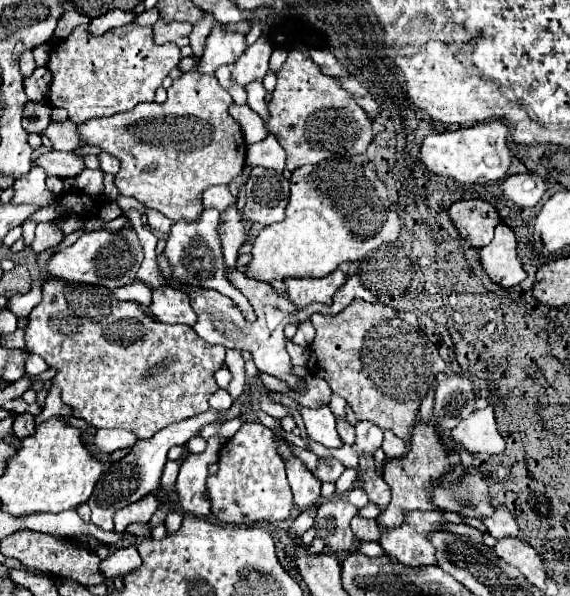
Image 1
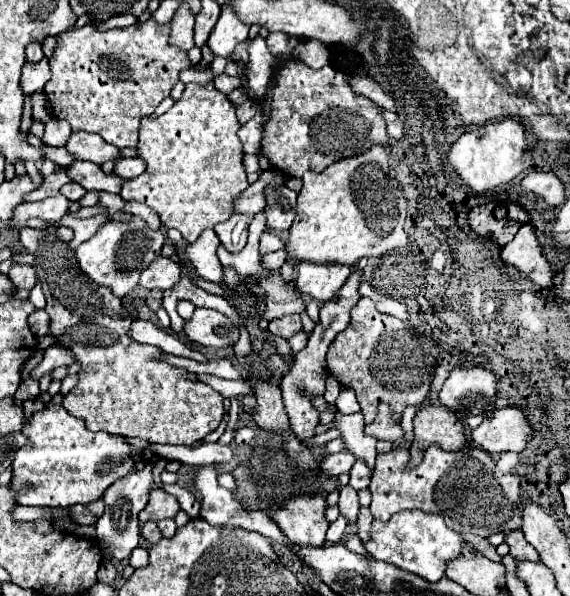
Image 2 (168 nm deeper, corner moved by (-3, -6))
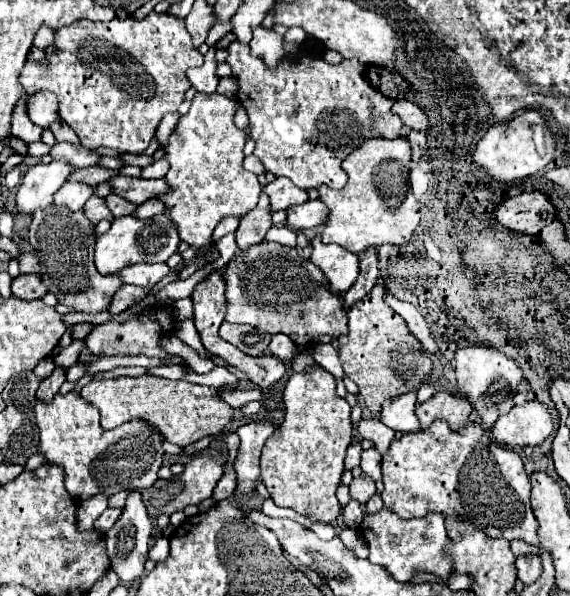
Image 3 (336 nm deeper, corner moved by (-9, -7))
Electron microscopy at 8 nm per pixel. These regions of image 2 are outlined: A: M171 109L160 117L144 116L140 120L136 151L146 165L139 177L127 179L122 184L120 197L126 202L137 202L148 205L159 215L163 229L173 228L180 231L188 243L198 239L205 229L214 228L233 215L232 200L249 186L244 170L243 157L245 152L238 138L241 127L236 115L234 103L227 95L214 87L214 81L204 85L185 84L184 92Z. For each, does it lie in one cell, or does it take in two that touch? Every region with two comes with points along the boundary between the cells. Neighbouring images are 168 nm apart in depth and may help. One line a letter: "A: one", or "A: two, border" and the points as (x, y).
A: one

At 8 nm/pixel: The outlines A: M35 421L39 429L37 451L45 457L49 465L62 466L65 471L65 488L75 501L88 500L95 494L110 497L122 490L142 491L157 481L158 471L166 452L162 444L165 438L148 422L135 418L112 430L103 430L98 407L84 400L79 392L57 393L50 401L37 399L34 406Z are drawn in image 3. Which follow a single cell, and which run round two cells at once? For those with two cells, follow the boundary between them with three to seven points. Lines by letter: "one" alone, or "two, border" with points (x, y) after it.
A: one

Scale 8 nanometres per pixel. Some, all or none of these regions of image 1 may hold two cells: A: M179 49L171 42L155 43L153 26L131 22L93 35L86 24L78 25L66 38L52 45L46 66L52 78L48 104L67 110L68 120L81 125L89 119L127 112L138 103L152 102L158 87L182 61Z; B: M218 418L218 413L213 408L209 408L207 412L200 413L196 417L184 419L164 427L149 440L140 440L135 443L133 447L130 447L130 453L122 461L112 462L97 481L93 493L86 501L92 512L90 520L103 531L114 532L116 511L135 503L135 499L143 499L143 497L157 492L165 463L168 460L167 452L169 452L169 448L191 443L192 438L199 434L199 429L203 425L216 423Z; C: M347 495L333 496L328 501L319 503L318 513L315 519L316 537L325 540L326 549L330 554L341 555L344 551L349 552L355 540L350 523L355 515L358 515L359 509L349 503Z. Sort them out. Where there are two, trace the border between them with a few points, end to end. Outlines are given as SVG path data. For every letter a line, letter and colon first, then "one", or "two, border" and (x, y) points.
A: one
B: one
C: one

